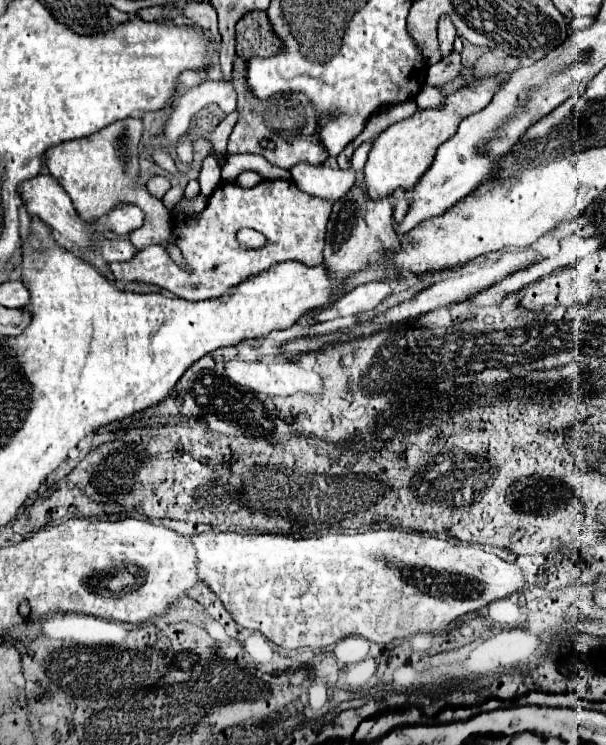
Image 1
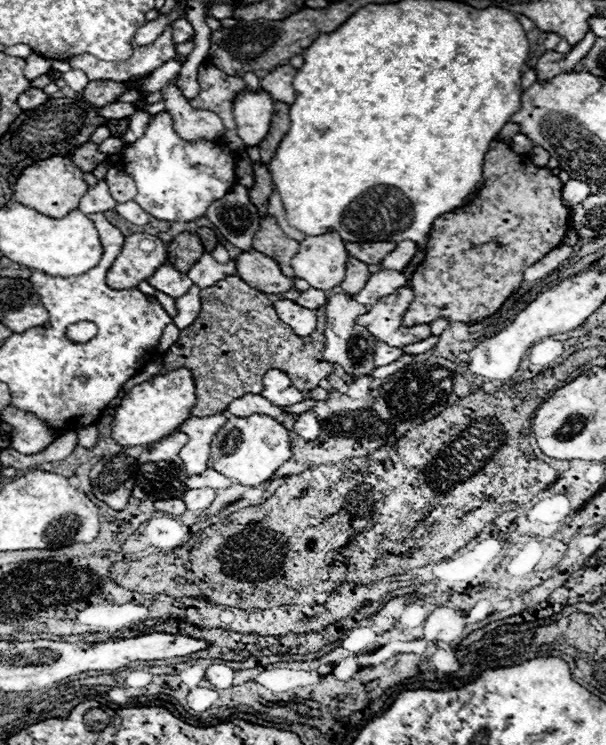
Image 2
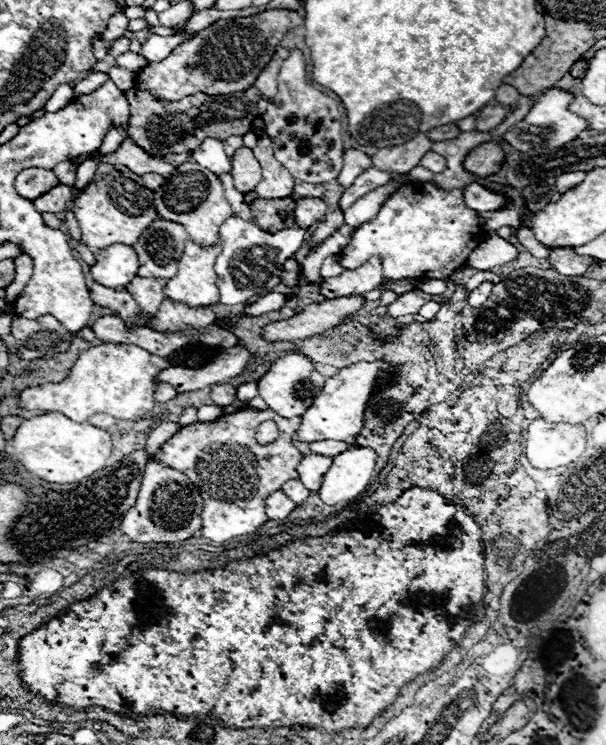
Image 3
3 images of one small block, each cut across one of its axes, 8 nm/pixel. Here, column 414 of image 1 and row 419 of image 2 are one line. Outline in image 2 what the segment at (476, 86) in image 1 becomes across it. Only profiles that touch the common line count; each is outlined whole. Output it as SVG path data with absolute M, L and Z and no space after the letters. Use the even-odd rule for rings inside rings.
M186 368L164 376L158 374L152 380L136 384L126 392L110 424L110 438L120 446L148 446L160 442L162 438L172 434L186 418L190 418L190 408L194 402L194 380L192 374L186 372Z

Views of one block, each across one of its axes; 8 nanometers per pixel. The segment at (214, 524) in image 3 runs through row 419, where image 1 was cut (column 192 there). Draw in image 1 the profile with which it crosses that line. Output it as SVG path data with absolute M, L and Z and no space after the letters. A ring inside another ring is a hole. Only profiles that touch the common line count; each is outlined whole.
M262 180L258 186L250 190L242 190L238 184L220 184L214 194L208 198L206 208L192 216L192 218L172 218L174 230L172 230L172 242L182 250L186 266L176 264L172 258L168 258L168 252L164 246L148 246L140 250L130 264L110 264L112 272L116 274L116 286L124 288L126 282L146 282L156 284L160 288L170 290L178 298L188 300L206 300L206 298L220 298L226 290L242 284L250 276L258 276L260 272L266 272L274 264L296 260L306 266L320 266L322 264L322 244L326 234L326 222L329 221L332 203L328 200L318 200L314 196L306 196L296 188L292 180ZM240 228L252 228L262 232L268 238L268 244L262 250L248 250L242 248L236 240L236 232Z

